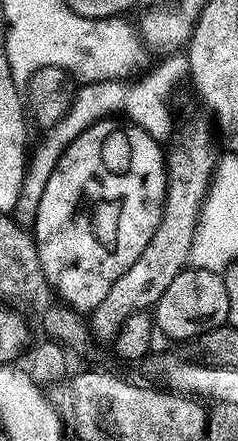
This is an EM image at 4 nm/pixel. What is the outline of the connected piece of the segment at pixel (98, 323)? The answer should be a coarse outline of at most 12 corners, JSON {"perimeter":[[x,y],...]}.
{"perimeter":[[195,118],[168,150],[159,227],[88,323],[112,342],[187,268],[215,133]]}

